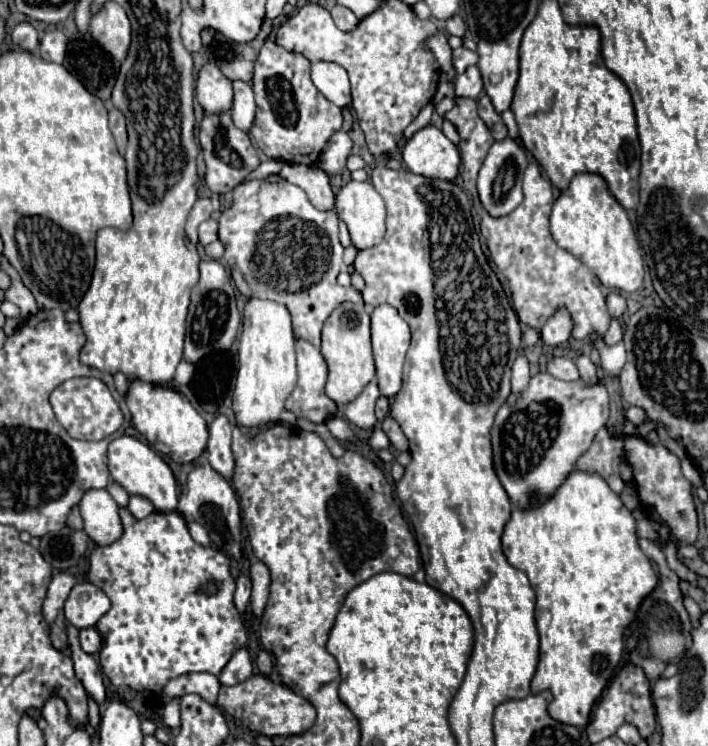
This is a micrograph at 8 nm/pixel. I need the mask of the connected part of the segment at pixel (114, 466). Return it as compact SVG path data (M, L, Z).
M121 436L109 444L109 472L113 482L127 490L131 496L147 498L157 512L175 512L177 510L177 482L173 478L171 468L163 462L163 458L153 452L145 442Z

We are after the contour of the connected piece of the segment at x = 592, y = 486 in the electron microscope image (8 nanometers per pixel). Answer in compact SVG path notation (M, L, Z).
M573 470L567 480L563 482L563 486L553 494L553 498L533 510L513 510L511 520L505 526L503 532L503 552L505 558L509 560L511 566L523 570L537 594L537 606L535 606L535 620L537 620L537 630L539 630L539 638L541 638L541 652L539 652L539 664L537 664L537 672L531 680L531 692L539 694L541 690L551 690L553 694L553 702L549 704L549 716L553 720L559 720L563 724L571 724L577 728L587 726L591 710L595 700L601 696L601 692L607 688L607 684L611 682L611 676L615 674L615 668L623 656L623 630L625 626L629 626L633 621L636 611L639 608L643 598L655 588L657 584L657 574L649 562L649 558L641 552L639 544L637 544L637 534L635 534L635 518L633 514L623 506L621 498L607 486L607 482L597 476L597 474L587 474L587 472L577 472Z

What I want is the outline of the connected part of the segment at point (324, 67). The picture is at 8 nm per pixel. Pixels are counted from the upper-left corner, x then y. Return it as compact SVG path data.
M315 62L311 64L311 80L329 102L351 108L351 86L345 68L331 62Z

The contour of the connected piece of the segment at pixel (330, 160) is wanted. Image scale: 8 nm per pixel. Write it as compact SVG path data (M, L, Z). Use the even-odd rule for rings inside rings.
M345 130L335 132L331 140L325 144L317 166L327 174L339 174L345 166L347 156L351 154L351 148L353 148L353 140L349 138L349 134Z

